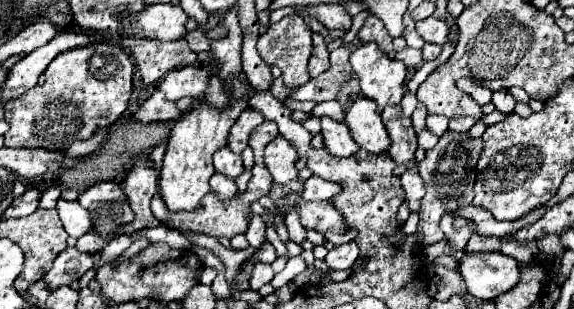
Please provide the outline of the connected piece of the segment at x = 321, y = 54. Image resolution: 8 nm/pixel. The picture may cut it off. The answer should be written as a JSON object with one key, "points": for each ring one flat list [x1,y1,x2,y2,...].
{"points":[[318,32,312,34,312,44,314,44,314,50,312,50,312,56,308,62,308,74,310,74,310,78,316,78,318,74,322,74,330,68,330,62,328,62,326,42]]}

